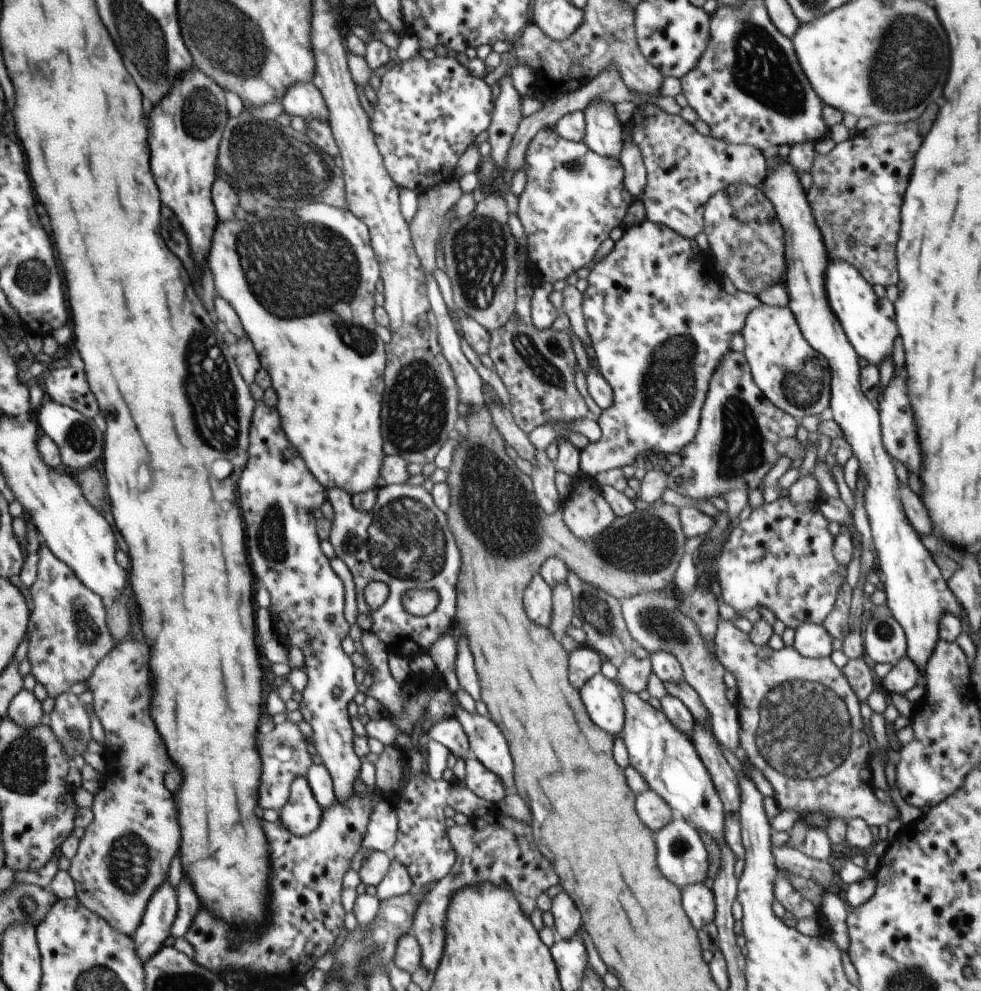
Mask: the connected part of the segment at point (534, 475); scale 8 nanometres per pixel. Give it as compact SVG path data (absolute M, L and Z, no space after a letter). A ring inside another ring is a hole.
M536 450L535 465L529 475L531 476L538 505L548 514L560 510L562 505L554 481L556 472L554 461L547 455L547 452Z

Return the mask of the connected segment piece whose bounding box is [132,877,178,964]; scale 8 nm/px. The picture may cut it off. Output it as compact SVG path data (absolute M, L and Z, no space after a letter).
M168 877L149 900L144 920L133 932L143 964L153 958L164 947L164 941L171 935L171 926L178 912L176 888L172 889Z

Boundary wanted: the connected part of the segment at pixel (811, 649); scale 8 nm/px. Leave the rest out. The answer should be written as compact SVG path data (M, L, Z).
M806 623L795 630L793 647L805 657L830 657L833 639L823 624Z

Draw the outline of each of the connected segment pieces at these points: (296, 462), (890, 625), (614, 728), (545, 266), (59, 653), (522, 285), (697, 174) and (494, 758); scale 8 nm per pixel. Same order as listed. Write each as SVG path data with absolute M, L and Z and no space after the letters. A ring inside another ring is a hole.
M262 399L258 400L258 412L254 412L254 432L249 432L249 449L250 449L250 468L246 468L246 472L242 471L242 480L238 480L238 492L242 492L242 512L246 512L246 524L250 524L250 556L254 556L254 576L258 576L258 582L262 582L262 586L270 593L271 602L268 608L271 617L274 620L274 630L276 630L276 638L286 646L297 646L305 656L304 672L307 674L309 681L301 695L303 699L299 703L299 710L303 714L304 720L310 723L314 732L311 750L320 755L324 766L328 769L331 779L333 780L333 791L336 797L336 802L342 803L355 794L354 783L359 778L360 772L360 757L354 752L353 738L354 731L350 725L349 702L354 698L355 694L360 691L354 681L354 664L348 655L342 651L341 642L348 635L351 624L344 616L345 609L345 588L342 579L334 572L330 566L330 560L324 555L320 549L320 542L317 533L317 519L312 511L320 509L327 499L327 489L323 487L318 479L310 472L310 469L305 465L304 459L299 455L299 452L291 445L286 433L281 427L280 415L275 407L266 406Z
M882 608L880 613L866 621L863 627L865 658L875 665L895 665L907 656L907 638L904 629L890 613Z
M601 672L596 673L585 684L580 690L580 696L592 722L610 732L614 738L618 737L625 725L625 706L620 686Z
M544 127L540 129L540 132L532 138L528 148L525 152L525 159L523 168L526 173L526 184L524 187L524 192L519 194L519 203L517 216L524 227L527 234L527 249L529 250L529 260L532 270L541 276L546 283L550 283L552 286L556 284L558 280L567 280L567 278L572 273L577 273L580 269L584 267L590 267L593 264L594 256L596 251L602 242L609 238L610 233L613 228L622 224L623 218L626 216L627 210L630 208L631 204L634 202L630 192L624 184L625 172L622 163L616 157L605 157L594 152L583 140L580 142L568 140L568 138L560 136L554 129L554 127Z
M44 543L39 548L37 577L30 588L30 598L34 605L34 624L30 624L27 659L31 664L32 676L42 684L50 698L56 698L70 692L72 684L87 681L96 670L97 664L117 647L118 641L113 637L108 625L107 603L92 592L73 571Z
M519 260L515 311L506 324L490 332L488 353L510 394L514 420L528 435L537 426L553 423L553 420L573 423L573 420L591 416L591 413L574 383L577 362L567 330L557 332L550 328L541 331L532 322L530 308L534 289L526 276L526 265Z
M654 103L636 106L630 119L632 138L639 146L647 170L647 183L642 198L646 220L665 224L668 228L689 239L694 239L705 229L703 214L708 199L728 185L745 184L760 187L769 166L764 153L750 145L728 144L726 141L704 136L680 115L666 113Z
M460 706L455 707L453 716L467 734L471 754L503 780L507 792L514 790L512 756L500 728L488 716L482 716L477 711L468 713Z

